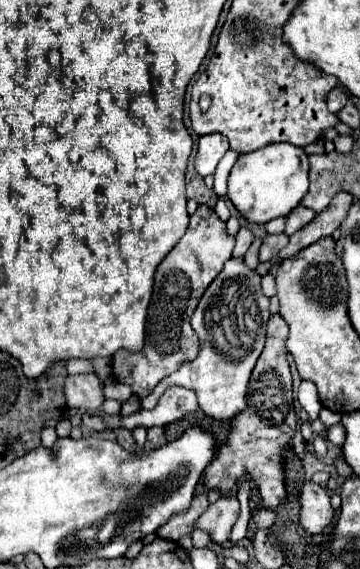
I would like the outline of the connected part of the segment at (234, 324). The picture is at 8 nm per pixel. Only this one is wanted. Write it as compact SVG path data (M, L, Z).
M230 257L224 263L222 273L210 283L210 287L202 295L190 319L190 325L200 337L198 357L190 363L184 363L176 373L166 377L150 395L142 398L142 409L155 408L162 389L180 385L194 389L198 395L200 409L216 421L228 421L240 411L244 411L248 381L266 339L266 323L270 319L268 305L270 301L260 289L260 275L248 269L244 259Z

